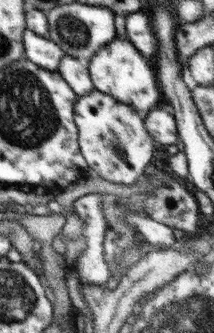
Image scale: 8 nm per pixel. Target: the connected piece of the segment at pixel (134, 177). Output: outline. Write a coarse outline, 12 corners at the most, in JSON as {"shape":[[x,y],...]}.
{"shape":[[93,89],[74,121],[93,175],[143,176],[154,144],[135,108]]}

